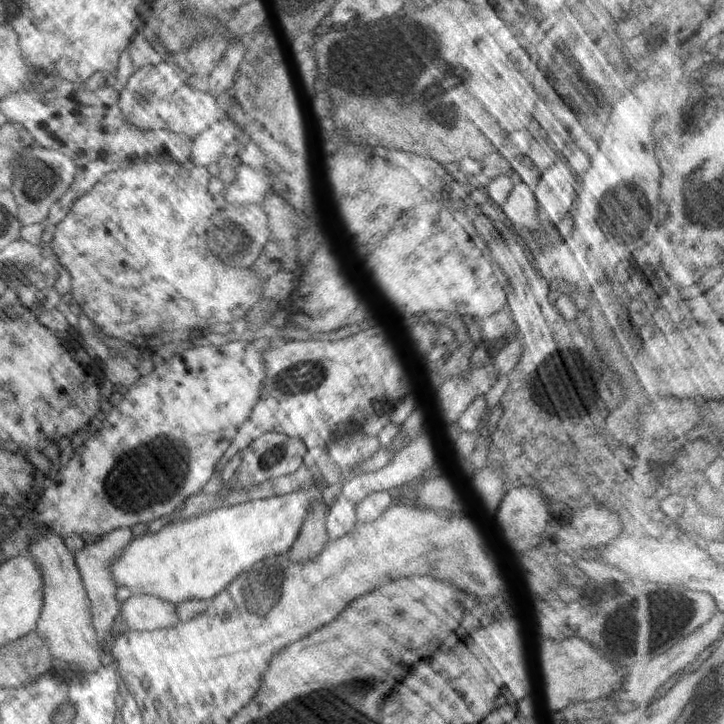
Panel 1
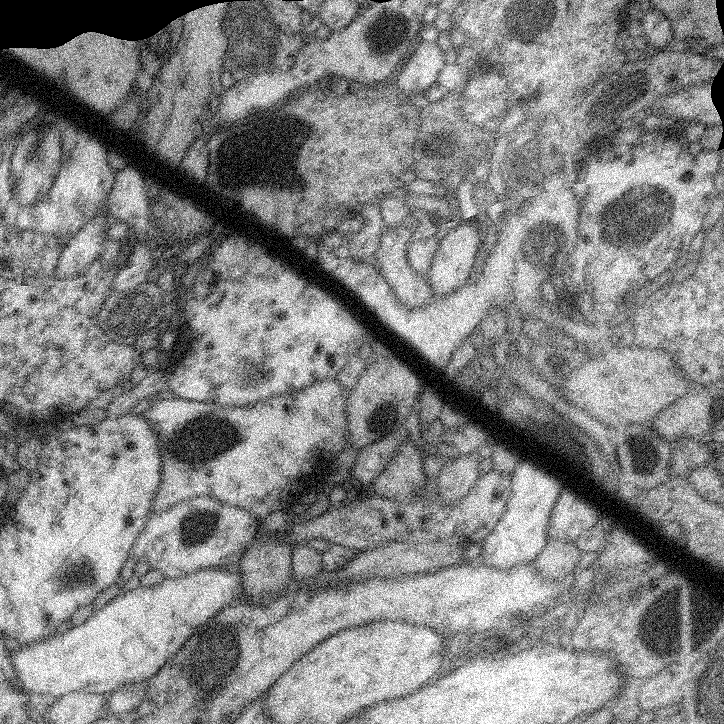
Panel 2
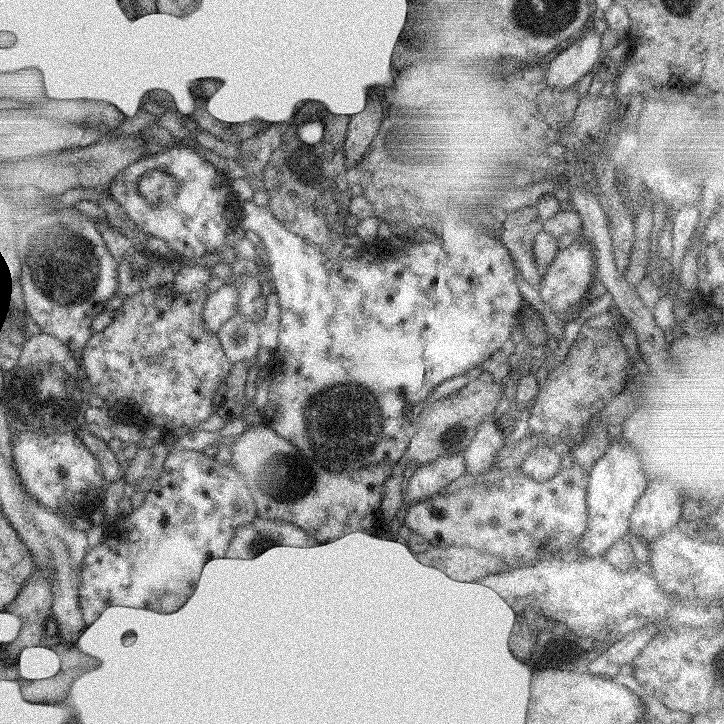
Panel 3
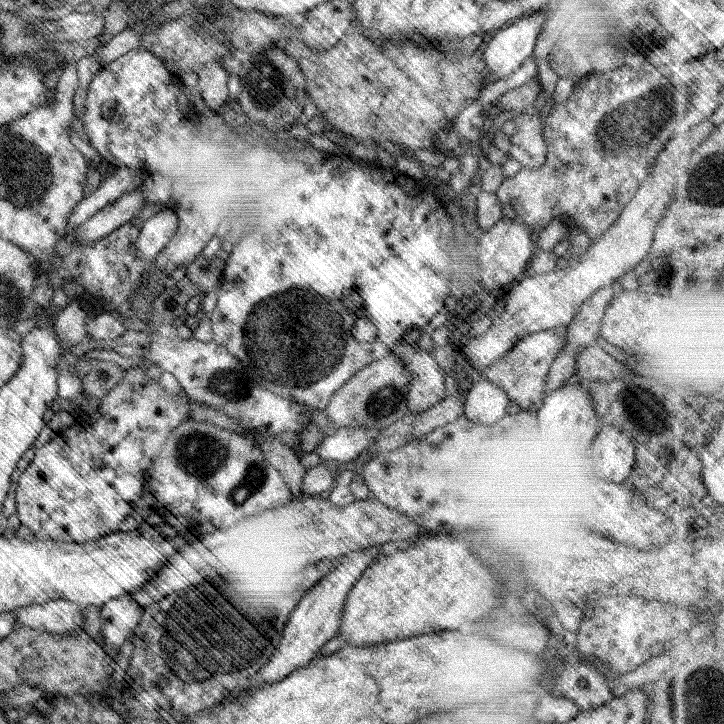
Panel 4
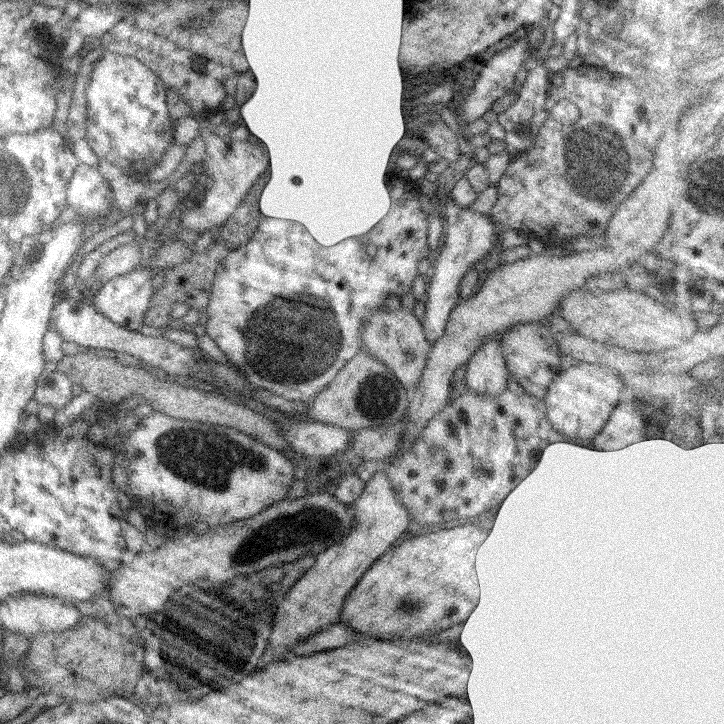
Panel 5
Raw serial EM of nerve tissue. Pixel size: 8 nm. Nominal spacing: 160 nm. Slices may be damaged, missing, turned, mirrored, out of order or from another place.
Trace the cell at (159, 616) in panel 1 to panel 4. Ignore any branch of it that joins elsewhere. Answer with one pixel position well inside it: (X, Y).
(58, 617)

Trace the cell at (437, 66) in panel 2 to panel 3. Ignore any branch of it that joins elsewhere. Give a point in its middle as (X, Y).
(581, 58)

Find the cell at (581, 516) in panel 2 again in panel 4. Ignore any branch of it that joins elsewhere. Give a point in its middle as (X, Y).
(611, 457)

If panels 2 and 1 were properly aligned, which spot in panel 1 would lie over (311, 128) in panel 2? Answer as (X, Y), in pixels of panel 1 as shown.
(439, 51)

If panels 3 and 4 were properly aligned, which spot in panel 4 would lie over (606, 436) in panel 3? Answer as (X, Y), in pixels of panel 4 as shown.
(551, 400)

